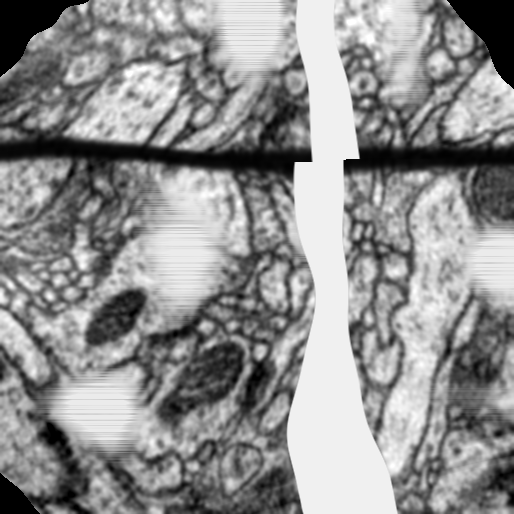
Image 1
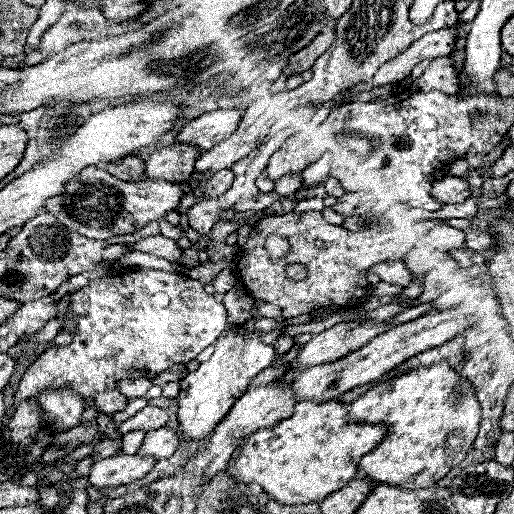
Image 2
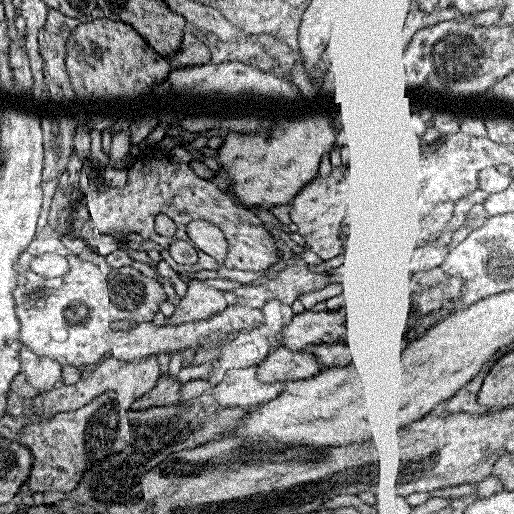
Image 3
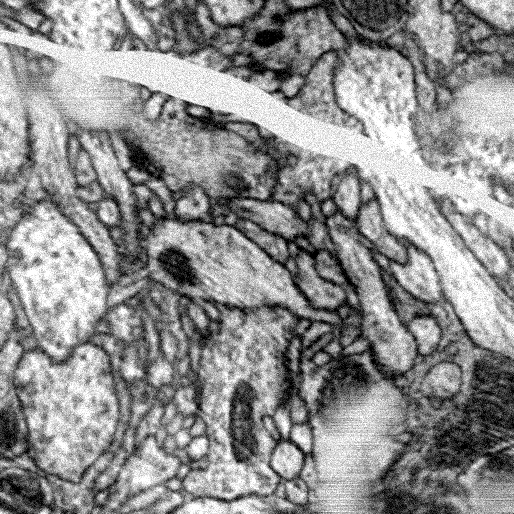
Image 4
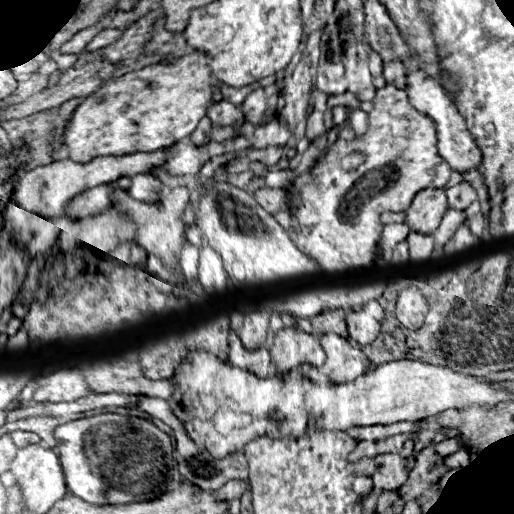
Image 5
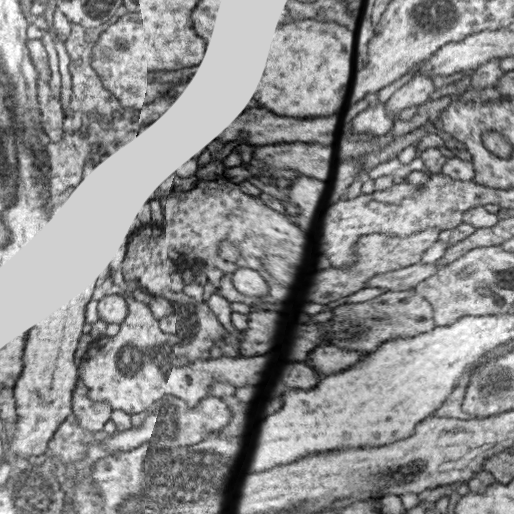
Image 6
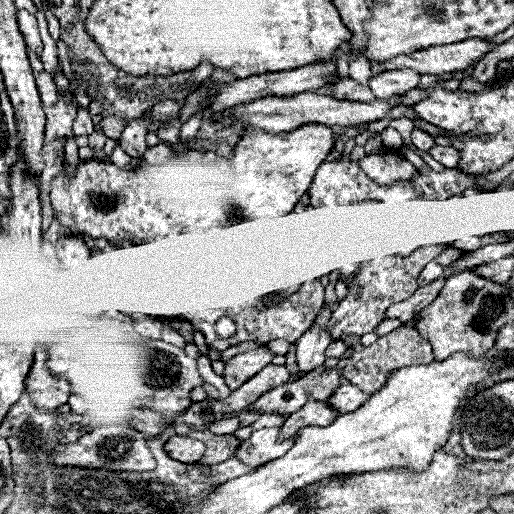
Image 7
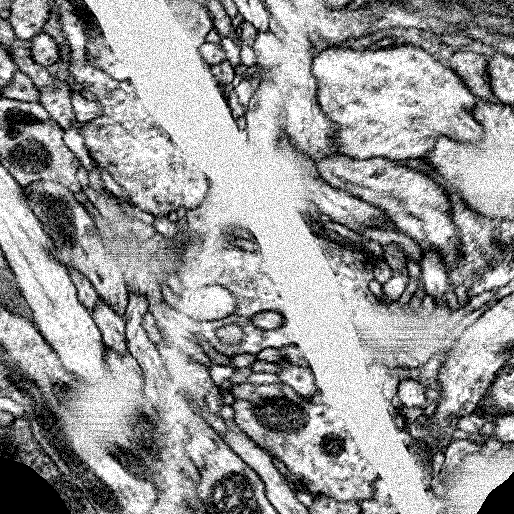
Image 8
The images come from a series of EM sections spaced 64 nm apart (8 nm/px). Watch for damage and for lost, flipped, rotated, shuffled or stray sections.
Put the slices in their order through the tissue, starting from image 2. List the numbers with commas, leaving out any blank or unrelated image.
2, 8, 3, 6, 7, 1, 4, 5

